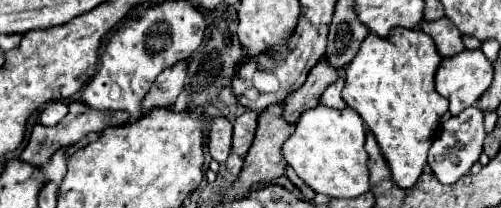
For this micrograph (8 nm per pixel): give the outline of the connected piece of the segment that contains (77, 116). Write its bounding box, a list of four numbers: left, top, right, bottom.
[20,103,130,167]

